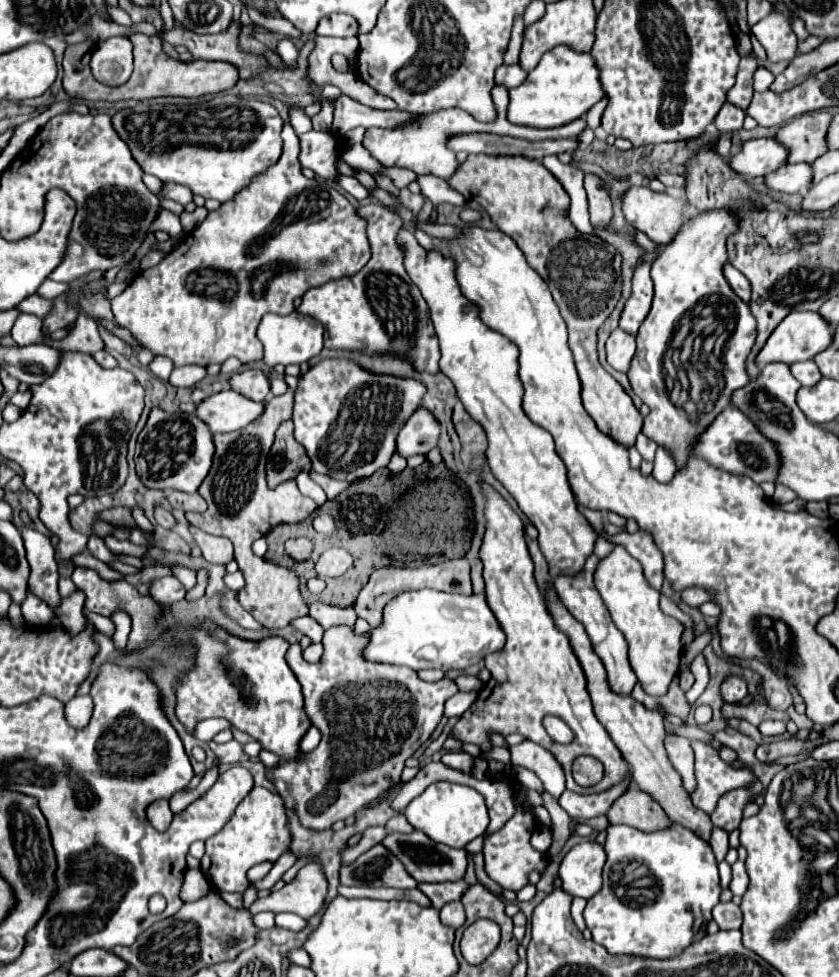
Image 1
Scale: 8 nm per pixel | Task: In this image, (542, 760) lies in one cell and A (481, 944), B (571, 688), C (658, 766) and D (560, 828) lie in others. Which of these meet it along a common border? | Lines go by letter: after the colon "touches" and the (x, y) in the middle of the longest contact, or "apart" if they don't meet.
A: apart
B: touches (552, 756)
C: apart
D: touches (551, 794)

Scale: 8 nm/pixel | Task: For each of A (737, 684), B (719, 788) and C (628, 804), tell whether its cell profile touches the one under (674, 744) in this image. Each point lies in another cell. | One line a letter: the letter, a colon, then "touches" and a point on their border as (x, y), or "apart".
A: apart
B: touches (693, 767)
C: apart

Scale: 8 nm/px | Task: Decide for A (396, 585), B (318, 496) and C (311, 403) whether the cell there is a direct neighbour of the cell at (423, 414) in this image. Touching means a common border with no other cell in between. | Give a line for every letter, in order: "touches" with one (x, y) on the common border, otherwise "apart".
A: apart
B: apart
C: touches (402, 426)

